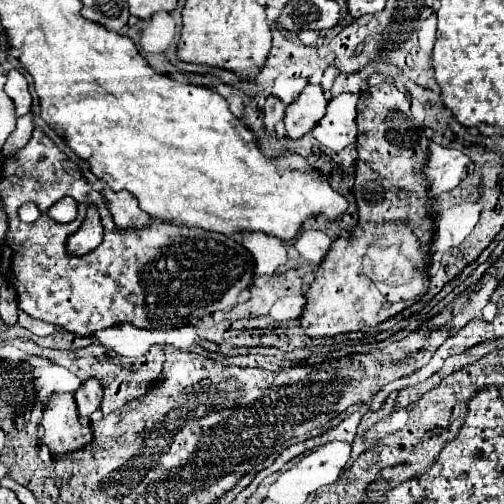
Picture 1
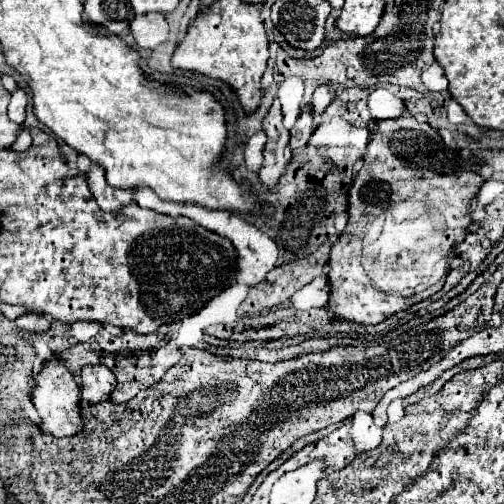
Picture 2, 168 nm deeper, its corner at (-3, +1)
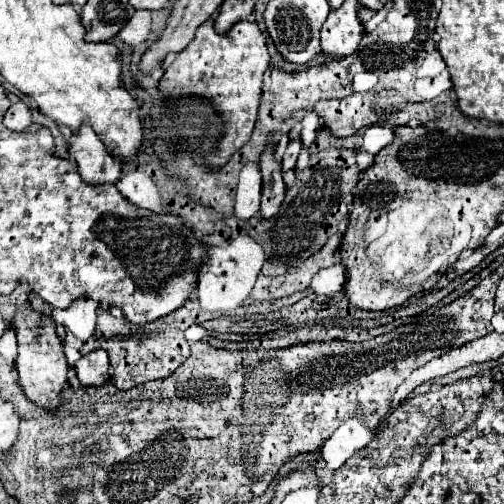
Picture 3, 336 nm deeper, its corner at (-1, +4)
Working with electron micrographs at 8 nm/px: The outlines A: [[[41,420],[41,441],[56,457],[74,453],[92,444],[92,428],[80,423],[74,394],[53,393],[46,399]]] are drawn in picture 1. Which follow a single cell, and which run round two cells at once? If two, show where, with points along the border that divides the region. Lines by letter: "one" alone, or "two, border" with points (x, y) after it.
A: one

